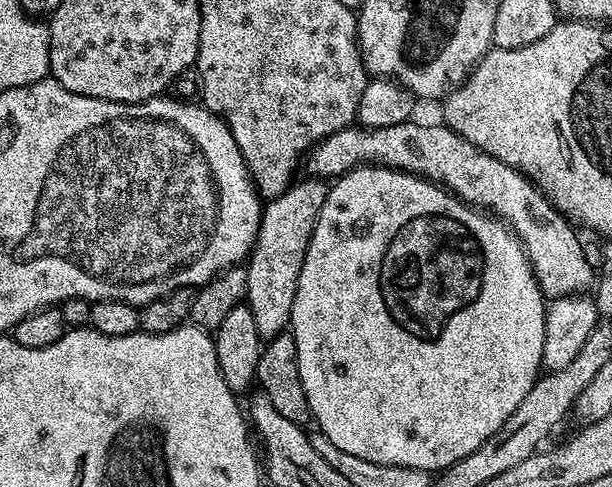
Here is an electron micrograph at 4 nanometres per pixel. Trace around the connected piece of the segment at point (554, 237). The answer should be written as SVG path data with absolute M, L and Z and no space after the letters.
M409 119L402 123L394 123L394 127L349 127L322 139L312 146L307 154L308 169L313 178L335 179L343 177L351 169L359 169L361 165L384 165L388 169L401 169L403 173L413 173L416 177L425 177L427 181L434 181L437 185L443 185L449 193L466 204L481 211L487 211L491 216L501 220L515 233L516 238L524 247L524 254L528 256L528 262L540 284L540 290L545 298L555 299L558 297L575 297L583 294L584 289L593 284L593 262L582 255L582 237L571 229L569 218L561 213L541 189L537 189L529 177L524 176L514 167L502 163L502 159L494 159L494 155L486 155L474 143L460 137L455 131L449 129L443 123L437 125L419 125L416 119Z

